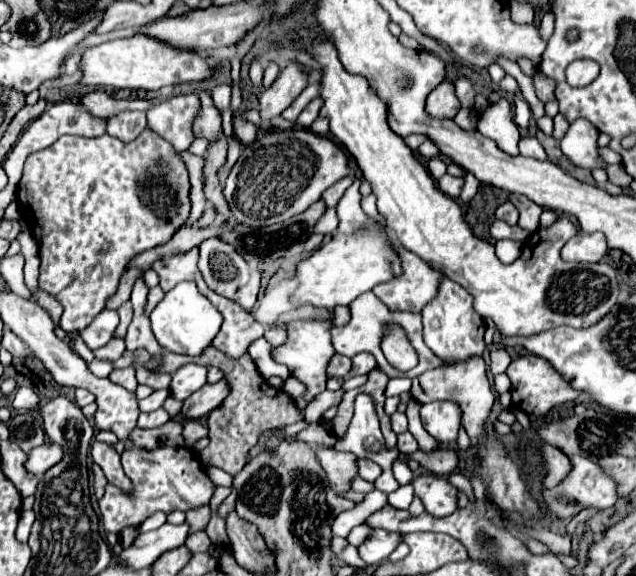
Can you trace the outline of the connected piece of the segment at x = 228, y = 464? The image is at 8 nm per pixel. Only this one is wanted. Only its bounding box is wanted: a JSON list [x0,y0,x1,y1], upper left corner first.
[157,347,303,475]

